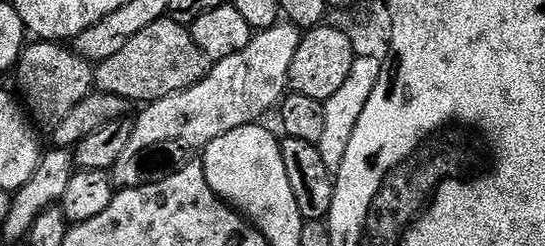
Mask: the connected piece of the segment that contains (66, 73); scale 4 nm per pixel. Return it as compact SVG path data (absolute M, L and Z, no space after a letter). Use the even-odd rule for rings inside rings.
M42 39L33 43L25 46L16 74L31 118L39 126L53 129L93 90L94 67L88 57L61 42Z

